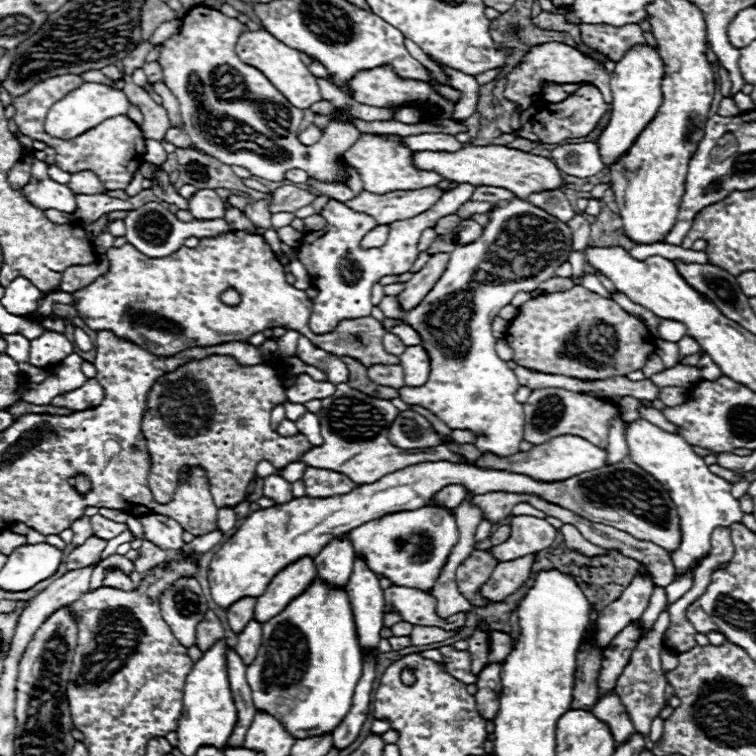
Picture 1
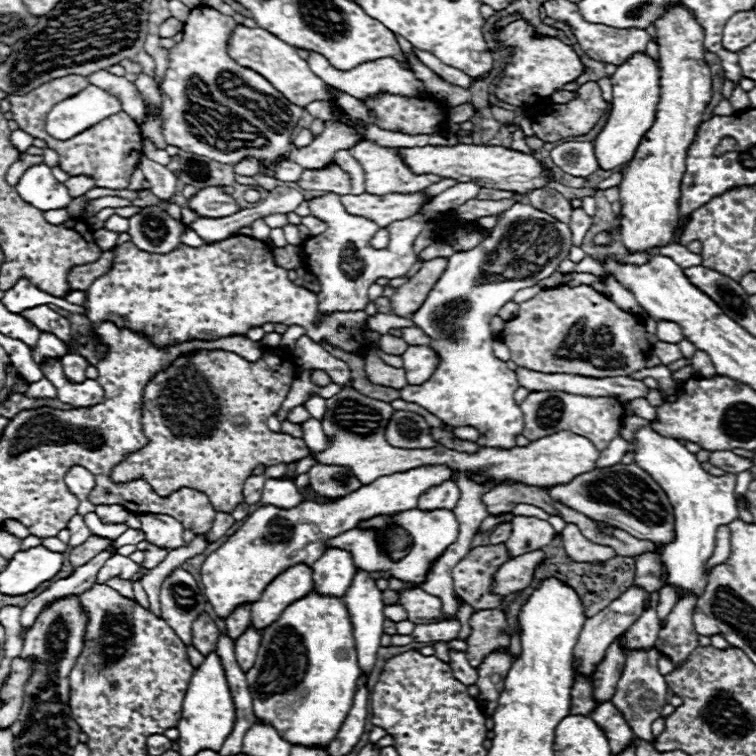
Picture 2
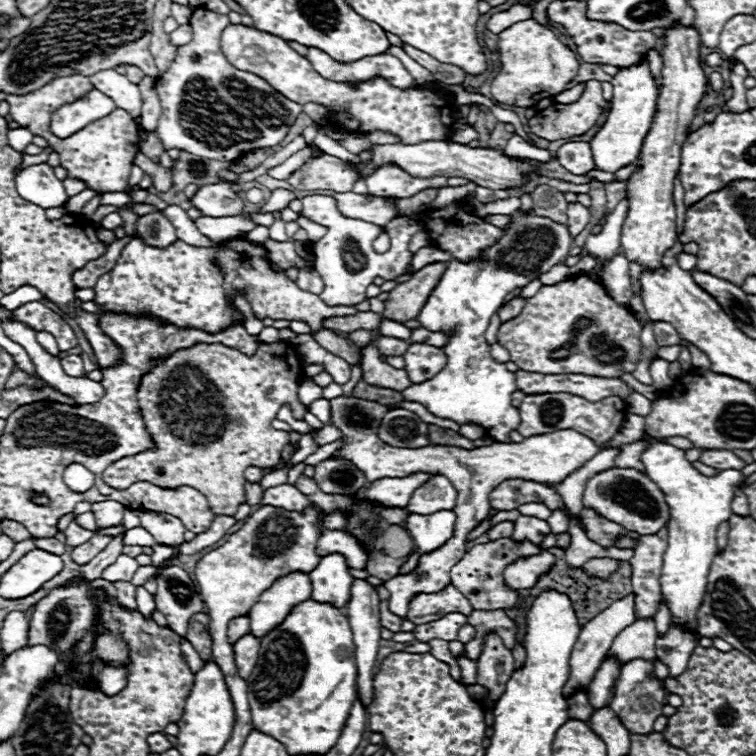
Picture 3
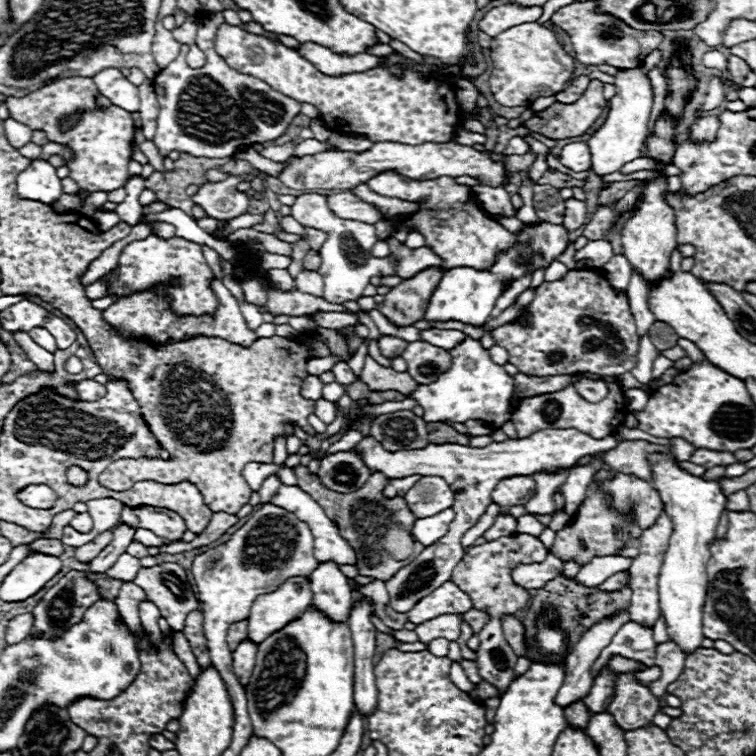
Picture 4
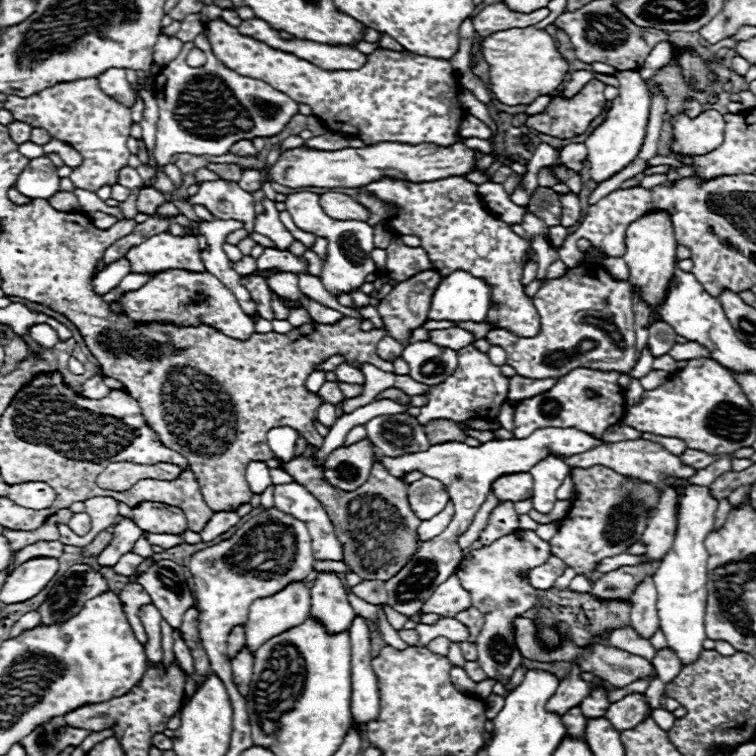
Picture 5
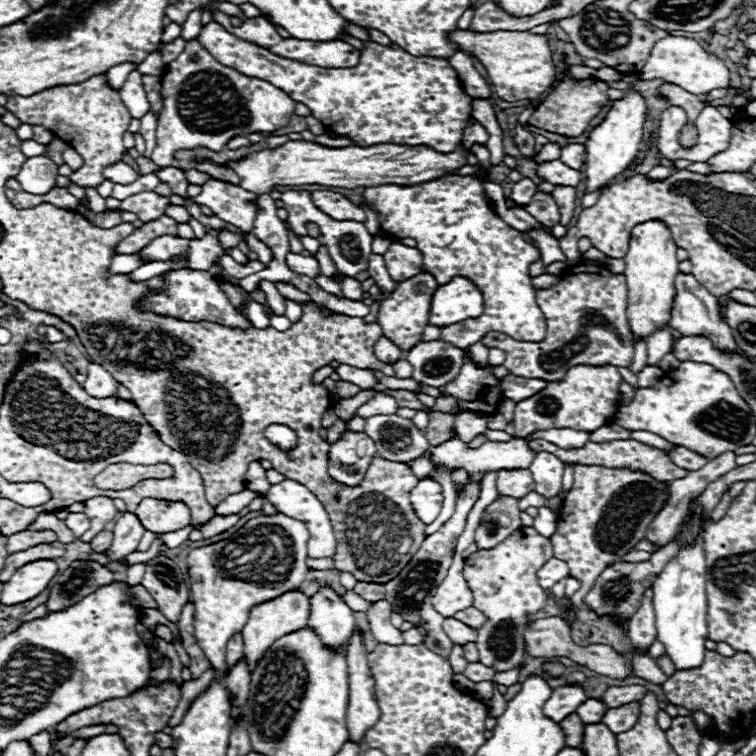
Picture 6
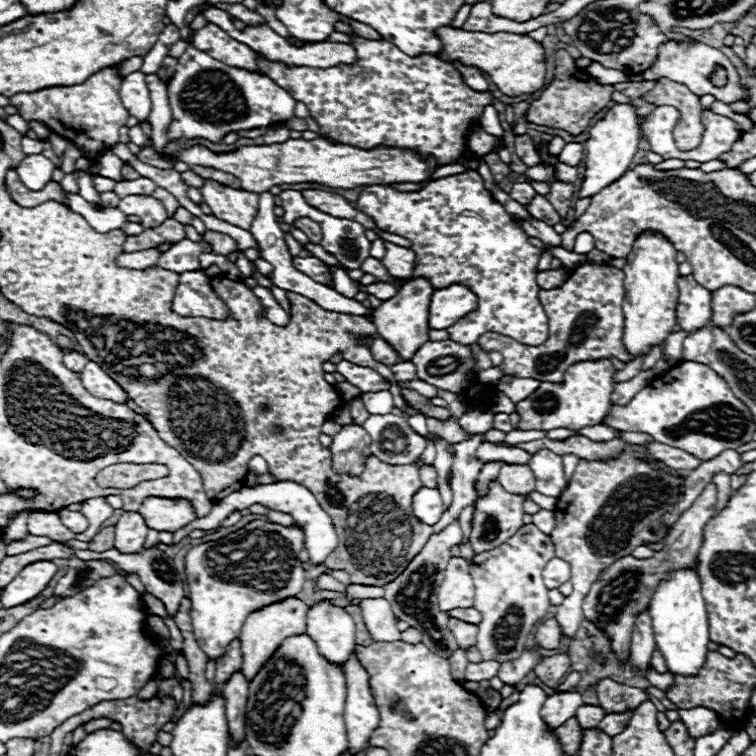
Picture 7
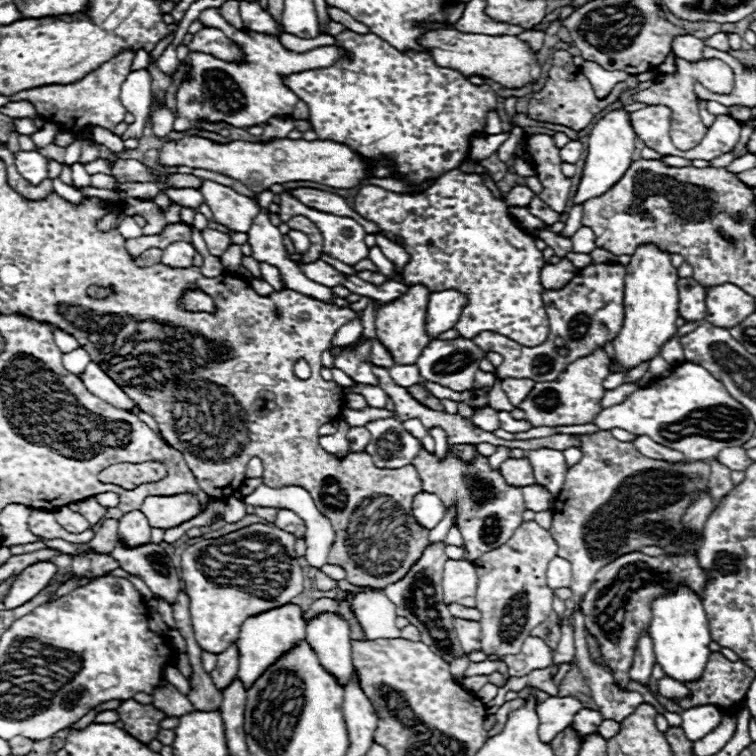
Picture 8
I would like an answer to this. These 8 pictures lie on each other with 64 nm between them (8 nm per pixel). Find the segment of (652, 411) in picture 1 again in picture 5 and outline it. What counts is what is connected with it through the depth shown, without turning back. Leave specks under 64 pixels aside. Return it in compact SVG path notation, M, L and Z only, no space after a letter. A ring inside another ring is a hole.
M630 378L630 384L628 384L628 392L626 392L626 404L636 404L642 396L644 388L640 386L640 382L636 378Z

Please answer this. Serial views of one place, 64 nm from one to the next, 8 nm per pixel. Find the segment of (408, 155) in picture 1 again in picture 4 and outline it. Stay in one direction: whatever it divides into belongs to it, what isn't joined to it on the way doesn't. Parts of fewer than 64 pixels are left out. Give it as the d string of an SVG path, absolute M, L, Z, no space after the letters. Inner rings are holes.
M382 172L366 182L372 192L388 198L400 198L408 202L420 202L420 208L406 218L402 224L420 232L426 238L426 246L442 258L442 268L490 268L496 262L496 254L500 250L508 250L516 244L516 236L508 232L502 224L484 214L484 210L474 200L472 188L464 184L456 184L454 178L448 176L448 182L438 180L410 180L396 172Z

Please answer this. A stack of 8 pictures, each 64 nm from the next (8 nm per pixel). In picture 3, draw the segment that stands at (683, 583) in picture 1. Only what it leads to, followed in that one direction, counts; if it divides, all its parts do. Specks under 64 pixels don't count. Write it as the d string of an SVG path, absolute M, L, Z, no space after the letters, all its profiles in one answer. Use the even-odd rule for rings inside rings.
M662 600L660 606L658 606L658 612L656 612L656 616L654 616L654 622L656 622L656 630L658 630L660 636L662 636L662 634L668 630L668 626L670 626L670 612L668 612L668 606L664 604L664 600Z

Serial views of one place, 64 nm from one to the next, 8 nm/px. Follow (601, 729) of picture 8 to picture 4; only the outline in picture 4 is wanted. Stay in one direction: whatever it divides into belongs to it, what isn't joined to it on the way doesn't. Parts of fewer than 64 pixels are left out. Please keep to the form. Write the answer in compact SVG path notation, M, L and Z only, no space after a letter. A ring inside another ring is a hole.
M622 674L616 680L616 694L608 706L608 712L616 718L622 730L636 730L652 722L660 710L660 700L650 694L646 686L636 682L636 674Z

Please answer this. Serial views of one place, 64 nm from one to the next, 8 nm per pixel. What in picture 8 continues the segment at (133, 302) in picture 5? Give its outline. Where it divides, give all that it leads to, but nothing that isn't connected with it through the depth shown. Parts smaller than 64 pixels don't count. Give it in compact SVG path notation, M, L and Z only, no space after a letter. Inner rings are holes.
M187 290L178 302L180 309L190 312L212 312L214 304L212 298L200 290Z

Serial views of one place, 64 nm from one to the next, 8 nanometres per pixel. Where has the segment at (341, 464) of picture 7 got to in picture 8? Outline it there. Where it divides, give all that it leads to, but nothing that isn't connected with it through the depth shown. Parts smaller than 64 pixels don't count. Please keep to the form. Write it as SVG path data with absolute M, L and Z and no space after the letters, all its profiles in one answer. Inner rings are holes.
M358 426L358 428L350 428L348 430L348 440L350 440L350 448L352 448L352 452L360 452L360 450L364 450L366 448L366 444L370 442L370 432L368 432L368 428L364 428L364 426Z

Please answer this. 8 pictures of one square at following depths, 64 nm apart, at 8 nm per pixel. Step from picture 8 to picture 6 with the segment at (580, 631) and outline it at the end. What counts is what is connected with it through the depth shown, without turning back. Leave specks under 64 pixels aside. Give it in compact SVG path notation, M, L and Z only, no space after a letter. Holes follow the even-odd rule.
M610 686L604 690L602 700L608 704L608 708L618 708L620 704L630 704L632 700L642 700L646 694L644 686Z

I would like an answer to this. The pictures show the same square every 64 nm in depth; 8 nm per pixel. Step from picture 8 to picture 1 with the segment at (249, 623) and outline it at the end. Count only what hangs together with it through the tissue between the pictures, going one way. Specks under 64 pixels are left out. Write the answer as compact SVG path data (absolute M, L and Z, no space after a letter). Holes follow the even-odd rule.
M310 558L296 560L296 564L290 564L288 568L278 572L268 584L266 592L256 598L254 620L260 620L260 624L264 624L264 620L270 620L272 616L280 614L282 608L292 602L292 598L300 596L300 592L304 592L304 588L312 584L314 576L316 566Z

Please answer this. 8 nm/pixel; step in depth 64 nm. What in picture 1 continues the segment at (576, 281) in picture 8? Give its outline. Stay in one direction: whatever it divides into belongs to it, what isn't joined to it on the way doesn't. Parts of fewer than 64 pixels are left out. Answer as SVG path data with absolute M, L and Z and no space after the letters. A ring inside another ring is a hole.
M574 286L564 292L552 292L536 296L524 302L518 308L518 316L510 320L510 326L504 334L504 340L514 350L514 362L518 366L526 366L538 372L548 374L562 374L562 376L576 376L580 380L606 380L612 376L626 376L634 370L642 370L648 356L654 352L654 336L632 314L616 308L618 304L610 298L602 298L584 286Z

